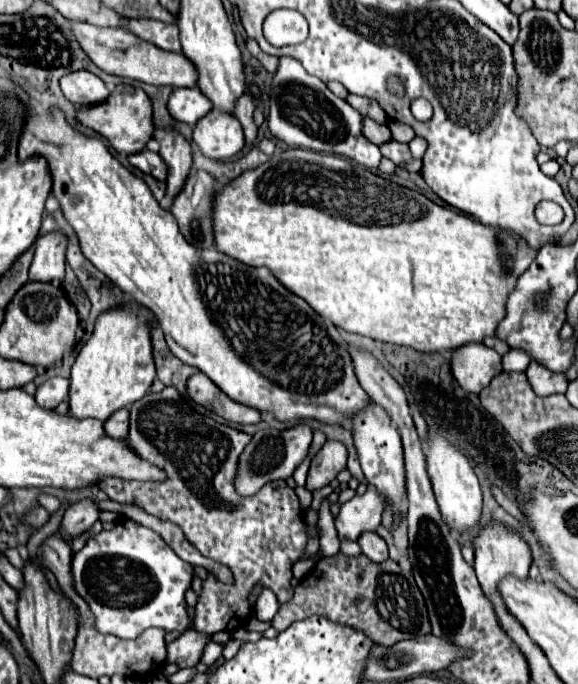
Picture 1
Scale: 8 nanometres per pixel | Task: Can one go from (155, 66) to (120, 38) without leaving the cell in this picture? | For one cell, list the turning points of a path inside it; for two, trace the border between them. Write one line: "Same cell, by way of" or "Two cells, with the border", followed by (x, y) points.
Same cell, by way of (137, 50)

